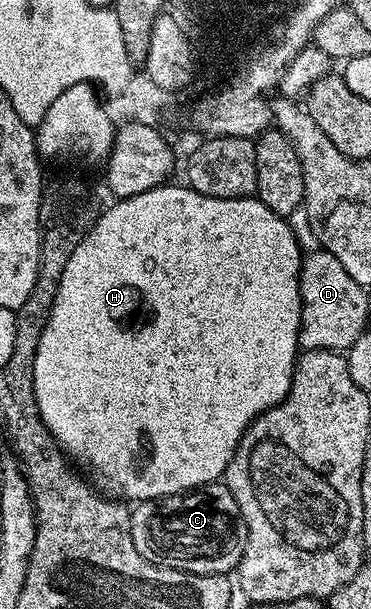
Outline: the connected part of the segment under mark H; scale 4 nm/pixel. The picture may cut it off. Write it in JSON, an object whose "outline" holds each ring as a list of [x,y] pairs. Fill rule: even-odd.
{"outline":[[[168,182],[136,196],[116,199],[111,202],[115,204],[96,215],[95,225],[81,242],[77,242],[77,250],[69,254],[69,263],[65,266],[65,274],[61,274],[57,298],[53,298],[33,366],[35,405],[60,448],[76,465],[84,464],[99,475],[104,493],[115,493],[131,502],[172,496],[188,492],[190,488],[200,488],[202,484],[216,483],[226,473],[247,427],[262,412],[277,406],[287,397],[295,373],[295,361],[301,352],[299,327],[303,321],[303,303],[299,271],[305,252],[299,249],[299,240],[287,225],[290,223],[273,214],[273,210],[258,198],[213,198],[180,184]]]}

